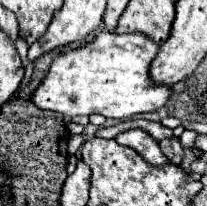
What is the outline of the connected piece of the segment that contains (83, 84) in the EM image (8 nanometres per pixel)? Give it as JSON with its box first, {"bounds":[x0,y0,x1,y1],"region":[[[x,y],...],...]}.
{"bounds":[32,30,174,120],"region":[[[102,30],[88,46],[62,54],[52,62],[48,76],[32,94],[32,102],[64,116],[102,114],[114,120],[160,110],[170,102],[174,86],[158,84],[150,76],[150,64],[158,50],[160,44],[142,32],[118,34]]]}

